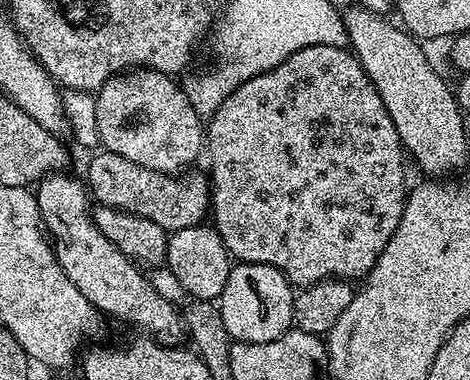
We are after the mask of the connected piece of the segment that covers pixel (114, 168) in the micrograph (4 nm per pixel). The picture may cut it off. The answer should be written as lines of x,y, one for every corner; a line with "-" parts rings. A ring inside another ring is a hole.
99,151
99,154
92,159
87,165
87,177
85,176
85,184
92,198
96,197
99,205
108,205
114,209
124,209
126,213
131,213
135,217
144,217
145,219
153,219
153,223
157,223
162,229
174,231
176,229
184,229
185,227
193,227
200,224
204,220
203,217
208,216
211,209
211,186
209,177
206,172
191,173
195,171
187,171
182,175
175,176
170,173
162,173
156,169
149,167
141,167
137,163
133,163
129,159
121,159
121,155
113,155
106,151

